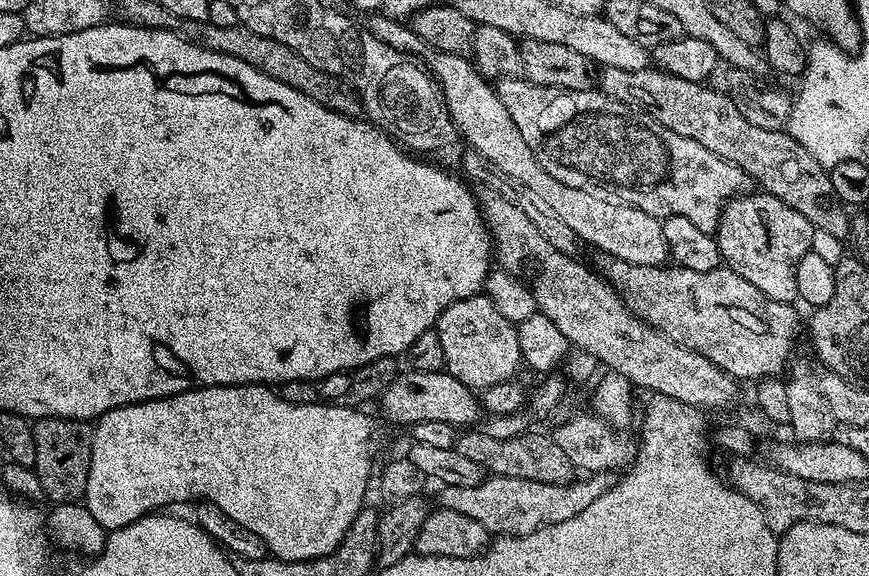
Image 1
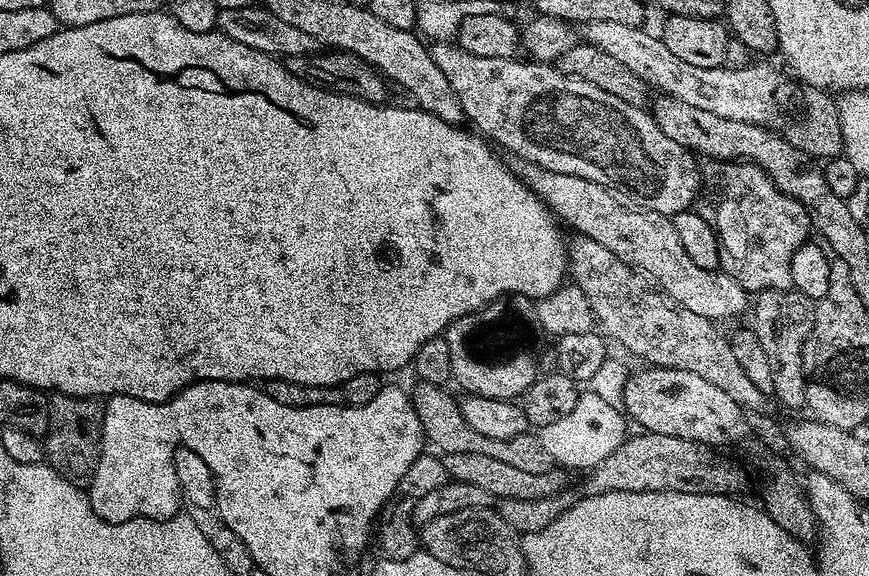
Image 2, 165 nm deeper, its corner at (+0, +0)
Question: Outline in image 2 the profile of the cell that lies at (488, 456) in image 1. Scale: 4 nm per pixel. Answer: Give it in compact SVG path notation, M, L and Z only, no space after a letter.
M417 383L416 389L411 389L410 395L412 405L418 414L418 422L422 422L425 441L432 444L441 453L447 454L490 454L490 458L499 458L510 466L515 466L518 470L529 472L529 474L546 474L546 470L553 468L554 463L550 454L546 454L545 447L540 443L536 434L525 434L515 436L509 440L502 438L485 438L483 434L478 434L478 430L462 418L459 399L451 396L447 387L438 384Z

